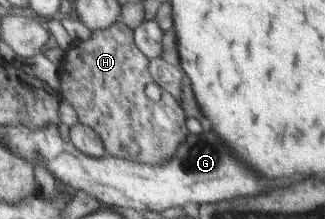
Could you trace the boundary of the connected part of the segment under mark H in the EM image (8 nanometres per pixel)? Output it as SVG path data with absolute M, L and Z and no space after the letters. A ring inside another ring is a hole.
M119 20L109 29L93 32L89 39L74 41L67 49L60 64L60 93L74 108L79 123L93 128L101 136L109 155L151 166L161 166L162 162L174 157L175 151L187 137L187 127L185 115L177 105L175 97L163 88L157 88L149 70L149 60L139 49L134 29Z

